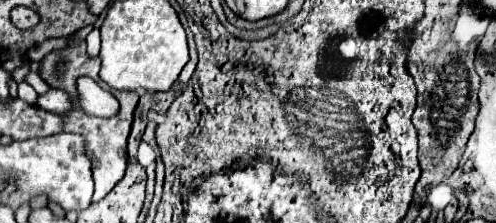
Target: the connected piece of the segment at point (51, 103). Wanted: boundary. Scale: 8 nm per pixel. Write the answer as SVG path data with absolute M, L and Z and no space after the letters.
M47 90L45 94L37 96L37 106L51 110L51 112L67 112L71 108L69 94L63 90Z

